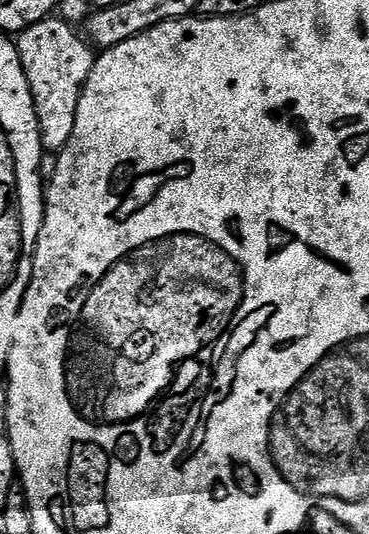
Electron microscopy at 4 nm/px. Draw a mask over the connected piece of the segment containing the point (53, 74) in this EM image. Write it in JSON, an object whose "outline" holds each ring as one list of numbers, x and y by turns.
{"outline":[[59,17,42,19,33,23,17,36,20,61,24,65,24,73,28,77,28,85,34,94,34,108,38,114,38,124,42,130,42,146,47,152,63,151,72,137,72,129,76,129,76,109,80,105,80,93,88,81,88,73,92,73,96,51,85,38,78,36,78,31,70,23]]}

